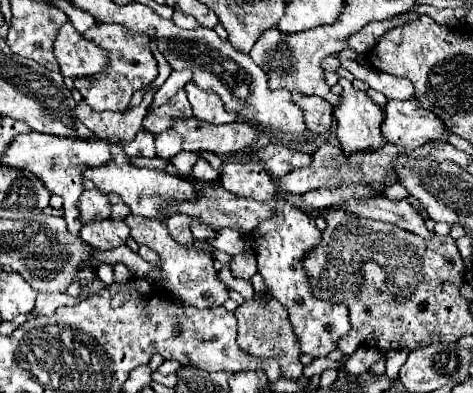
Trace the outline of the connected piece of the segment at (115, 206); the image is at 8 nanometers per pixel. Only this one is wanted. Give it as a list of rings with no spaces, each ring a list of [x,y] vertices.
[[[110,194],[110,202],[112,202],[112,218],[124,220],[130,214],[128,206],[124,202],[120,202],[120,196],[118,194]]]

